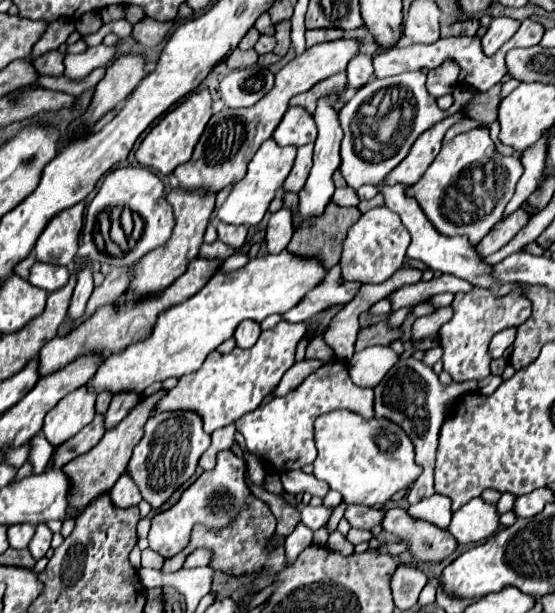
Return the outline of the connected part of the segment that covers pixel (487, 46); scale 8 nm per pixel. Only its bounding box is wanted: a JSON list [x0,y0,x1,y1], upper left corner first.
[482,17,520,55]

